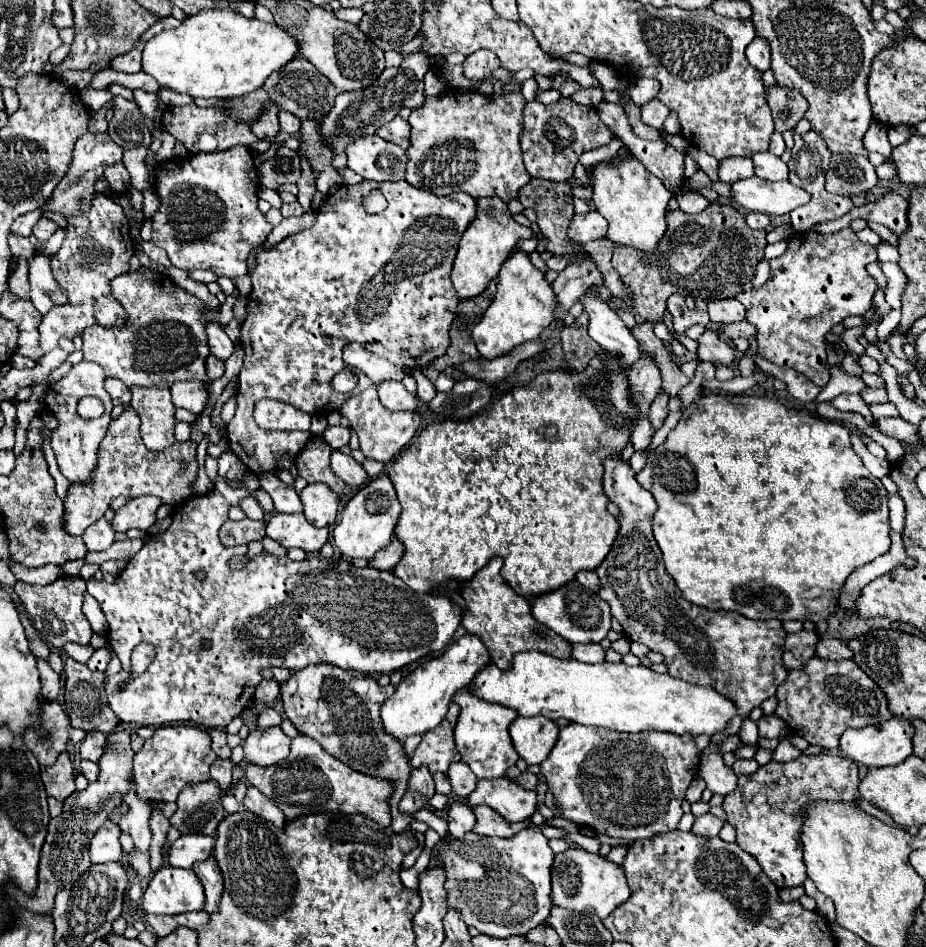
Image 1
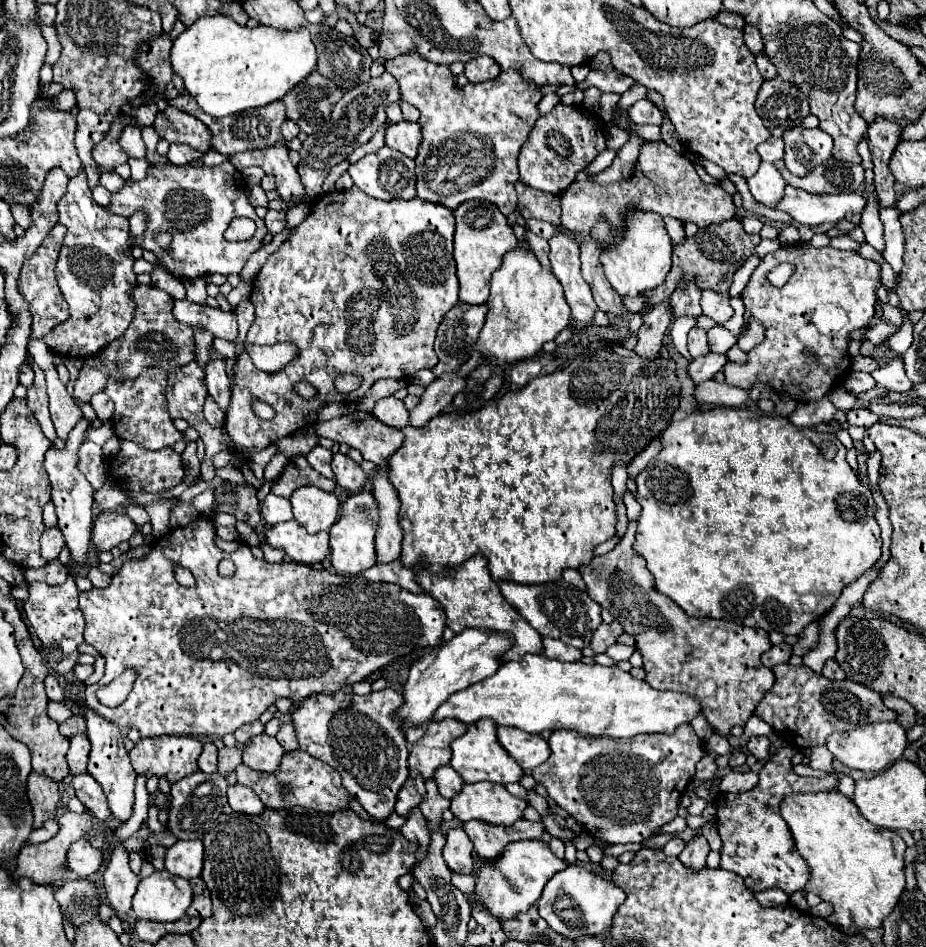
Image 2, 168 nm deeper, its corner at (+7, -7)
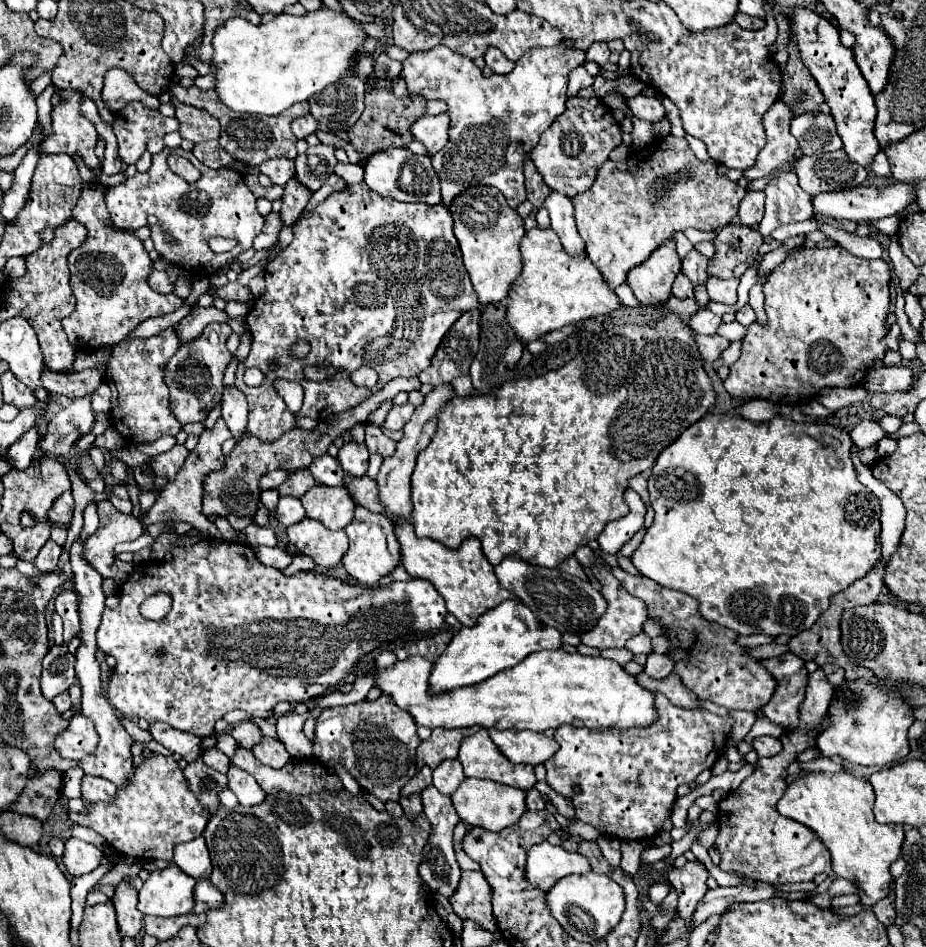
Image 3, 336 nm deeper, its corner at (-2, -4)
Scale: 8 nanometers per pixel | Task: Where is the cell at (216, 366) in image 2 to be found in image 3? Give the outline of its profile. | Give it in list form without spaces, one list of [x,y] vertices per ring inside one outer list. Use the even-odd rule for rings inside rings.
[[[225,385],[223,387],[223,399],[221,399],[221,417],[225,419],[227,427],[231,429],[233,437],[245,433],[247,425],[247,401],[239,387]]]

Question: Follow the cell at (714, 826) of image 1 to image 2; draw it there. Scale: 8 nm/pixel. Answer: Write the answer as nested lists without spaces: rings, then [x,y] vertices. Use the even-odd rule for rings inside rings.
[[[704,836],[694,838],[690,844],[686,844],[686,848],[682,850],[682,854],[678,856],[680,862],[684,866],[688,866],[690,870],[702,870],[706,866],[706,856],[708,856],[710,848]]]

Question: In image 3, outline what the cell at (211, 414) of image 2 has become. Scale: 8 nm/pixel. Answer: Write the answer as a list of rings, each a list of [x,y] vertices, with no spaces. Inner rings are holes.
[[[223,417],[215,423],[215,427],[211,431],[203,431],[199,437],[197,447],[189,453],[183,469],[177,473],[177,477],[169,481],[169,485],[165,485],[155,501],[155,505],[143,513],[143,527],[147,529],[149,525],[162,521],[177,521],[189,523],[193,529],[197,529],[203,537],[207,539],[215,539],[221,541],[221,533],[215,527],[215,523],[211,519],[207,519],[205,515],[201,515],[201,497],[203,497],[203,479],[213,473],[213,471],[221,471],[225,467],[225,457],[221,453],[221,445],[223,441],[231,439],[231,431],[227,427],[227,423],[223,421]]]

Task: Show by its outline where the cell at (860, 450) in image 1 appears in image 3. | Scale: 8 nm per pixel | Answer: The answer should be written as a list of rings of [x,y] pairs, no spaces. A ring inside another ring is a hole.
[[[861,420],[850,432],[854,445],[863,450],[876,444],[887,436],[887,433],[874,421]]]

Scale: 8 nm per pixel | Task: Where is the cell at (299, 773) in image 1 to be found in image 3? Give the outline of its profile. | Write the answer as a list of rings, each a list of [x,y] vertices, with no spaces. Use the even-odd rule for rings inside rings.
[[[237,749],[235,751],[235,757],[231,759],[233,765],[237,765],[239,769],[251,773],[257,783],[261,785],[261,789],[267,793],[267,795],[275,795],[279,791],[285,791],[285,793],[295,793],[295,795],[309,795],[309,793],[323,793],[323,791],[331,791],[331,793],[341,793],[345,787],[341,783],[341,779],[331,773],[327,769],[327,765],[317,759],[317,757],[303,757],[303,759],[295,759],[295,761],[289,761],[285,767],[281,769],[271,769],[271,767],[265,767],[263,763],[259,763],[251,751],[245,751],[245,749]]]

